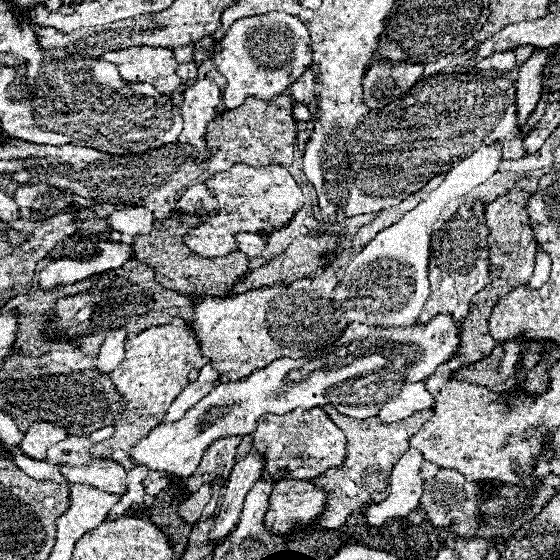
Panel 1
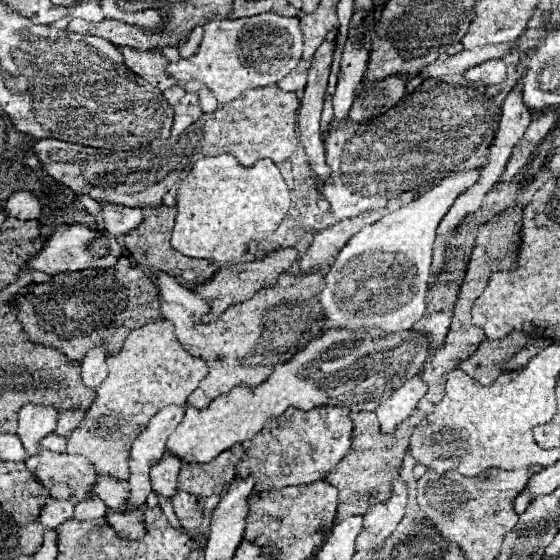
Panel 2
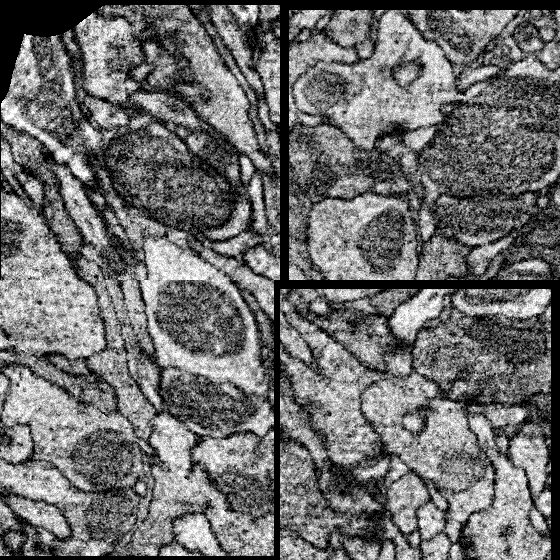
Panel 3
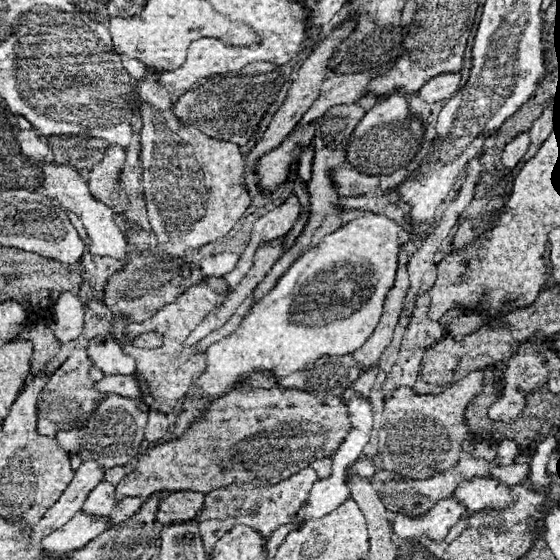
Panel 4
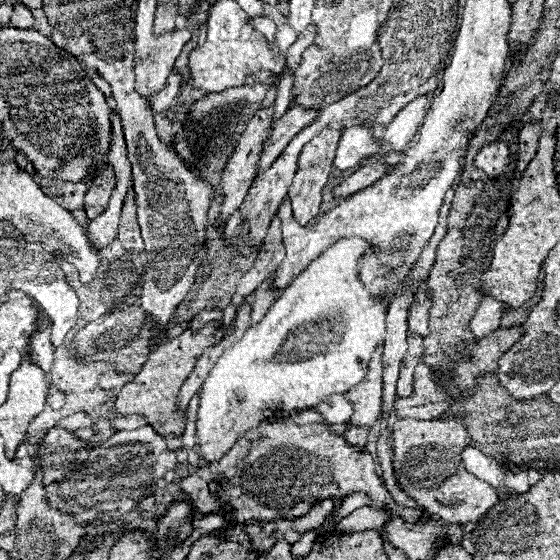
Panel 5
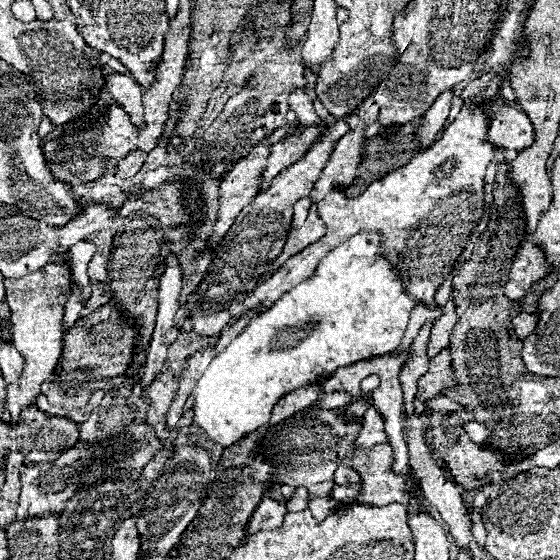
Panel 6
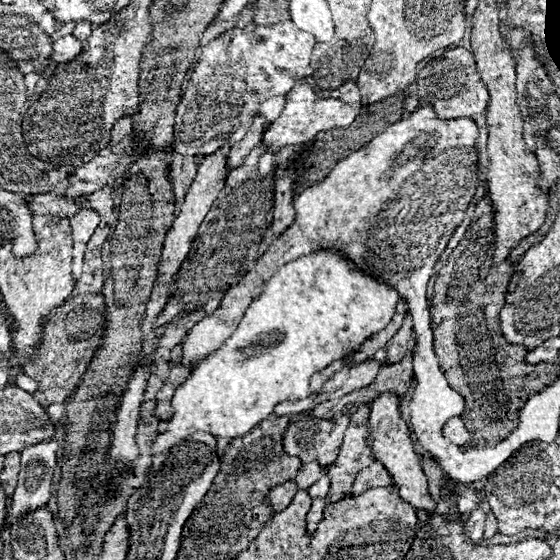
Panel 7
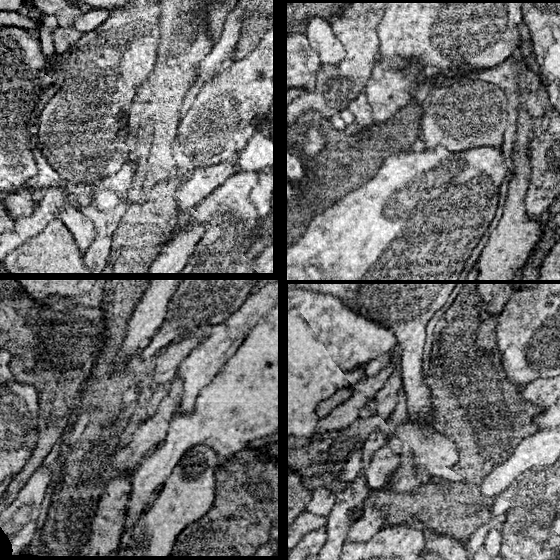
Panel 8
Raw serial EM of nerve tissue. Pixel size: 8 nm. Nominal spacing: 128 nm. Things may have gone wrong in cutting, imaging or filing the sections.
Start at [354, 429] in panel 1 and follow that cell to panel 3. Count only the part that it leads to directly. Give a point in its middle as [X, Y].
[181, 491]

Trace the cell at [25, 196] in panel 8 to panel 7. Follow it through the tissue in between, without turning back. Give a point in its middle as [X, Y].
[42, 204]

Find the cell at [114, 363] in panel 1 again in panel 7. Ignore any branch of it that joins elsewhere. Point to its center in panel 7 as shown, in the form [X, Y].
[35, 541]

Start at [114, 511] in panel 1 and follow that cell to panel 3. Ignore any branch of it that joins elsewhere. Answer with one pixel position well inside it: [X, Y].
[430, 520]

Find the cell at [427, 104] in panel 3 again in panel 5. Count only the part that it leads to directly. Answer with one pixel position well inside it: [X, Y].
[155, 56]

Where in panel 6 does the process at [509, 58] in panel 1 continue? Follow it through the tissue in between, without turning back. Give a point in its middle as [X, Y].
[434, 118]

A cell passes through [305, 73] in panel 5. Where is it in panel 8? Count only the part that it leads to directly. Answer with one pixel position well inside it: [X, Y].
[337, 86]

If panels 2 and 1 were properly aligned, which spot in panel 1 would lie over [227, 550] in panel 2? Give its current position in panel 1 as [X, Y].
[222, 548]

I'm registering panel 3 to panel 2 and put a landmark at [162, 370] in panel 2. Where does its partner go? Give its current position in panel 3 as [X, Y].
[402, 414]

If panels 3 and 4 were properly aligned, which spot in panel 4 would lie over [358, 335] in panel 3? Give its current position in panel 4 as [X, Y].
[182, 279]

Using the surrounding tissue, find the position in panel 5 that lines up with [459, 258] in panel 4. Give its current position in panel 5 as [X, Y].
[453, 276]

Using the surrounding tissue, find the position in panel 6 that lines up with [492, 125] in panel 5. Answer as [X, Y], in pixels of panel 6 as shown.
[529, 109]

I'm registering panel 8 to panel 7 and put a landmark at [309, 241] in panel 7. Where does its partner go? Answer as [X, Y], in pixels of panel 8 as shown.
[320, 266]

